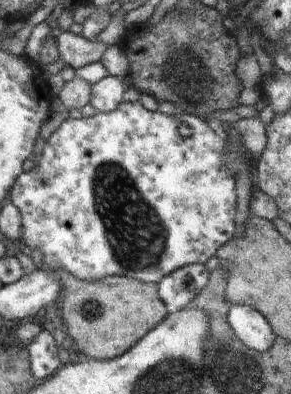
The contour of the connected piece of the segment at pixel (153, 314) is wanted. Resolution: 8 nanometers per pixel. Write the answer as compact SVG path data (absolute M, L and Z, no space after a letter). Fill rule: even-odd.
M65 270L57 272L56 276L63 284L61 313L66 319L66 332L77 341L81 353L94 360L119 357L157 327L170 312L159 297L156 284L127 276L107 276L101 281L84 282Z

